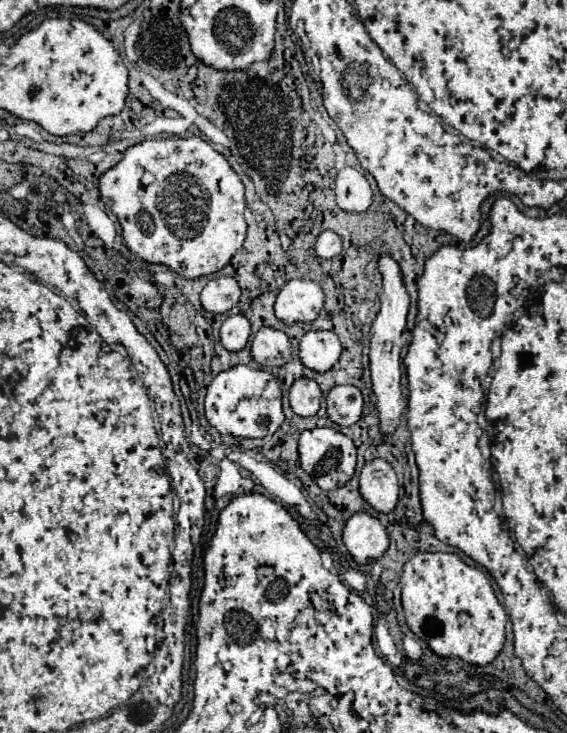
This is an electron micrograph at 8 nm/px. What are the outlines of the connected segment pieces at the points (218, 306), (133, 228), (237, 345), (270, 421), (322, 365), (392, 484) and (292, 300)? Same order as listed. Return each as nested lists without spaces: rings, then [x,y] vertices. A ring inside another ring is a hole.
[[[220,276],[210,280],[202,290],[202,306],[208,312],[220,314],[232,310],[240,300],[240,286],[232,276]]]
[[[200,136],[154,138],[130,146],[124,158],[100,176],[100,198],[118,216],[124,244],[146,262],[166,264],[184,278],[198,278],[224,268],[246,236],[244,184],[228,160]]]
[[[232,314],[224,320],[224,324],[220,328],[220,340],[226,350],[230,350],[230,352],[242,350],[246,346],[248,338],[250,338],[250,322],[246,320],[246,316]]]
[[[234,366],[220,372],[206,392],[206,420],[220,434],[240,438],[264,438],[274,434],[284,422],[282,388],[278,378],[262,368],[254,370],[250,366]]]
[[[310,330],[300,342],[300,360],[306,368],[314,372],[330,370],[342,354],[342,344],[334,332]]]
[[[374,458],[360,472],[360,494],[378,512],[394,510],[398,502],[398,478],[384,458]]]
[[[296,278],[286,282],[276,300],[276,316],[286,324],[312,322],[318,318],[324,304],[324,292],[314,280]]]

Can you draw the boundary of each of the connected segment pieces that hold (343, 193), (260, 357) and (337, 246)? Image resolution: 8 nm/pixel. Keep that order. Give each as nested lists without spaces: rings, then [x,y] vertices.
[[[346,166],[338,172],[334,194],[336,194],[336,204],[348,212],[362,212],[372,202],[372,192],[370,192],[368,180],[364,178],[362,172],[358,172],[350,166]]]
[[[260,328],[252,340],[252,358],[260,366],[284,366],[290,362],[290,338],[282,330]]]
[[[322,232],[314,244],[314,250],[316,250],[316,256],[326,260],[326,258],[334,258],[340,250],[342,250],[342,242],[340,242],[340,236],[334,234],[334,232]]]

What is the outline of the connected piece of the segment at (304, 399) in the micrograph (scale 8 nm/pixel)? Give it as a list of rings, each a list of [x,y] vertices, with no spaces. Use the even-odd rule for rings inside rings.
[[[298,378],[290,388],[290,406],[298,416],[314,416],[320,408],[322,390],[312,378]]]

